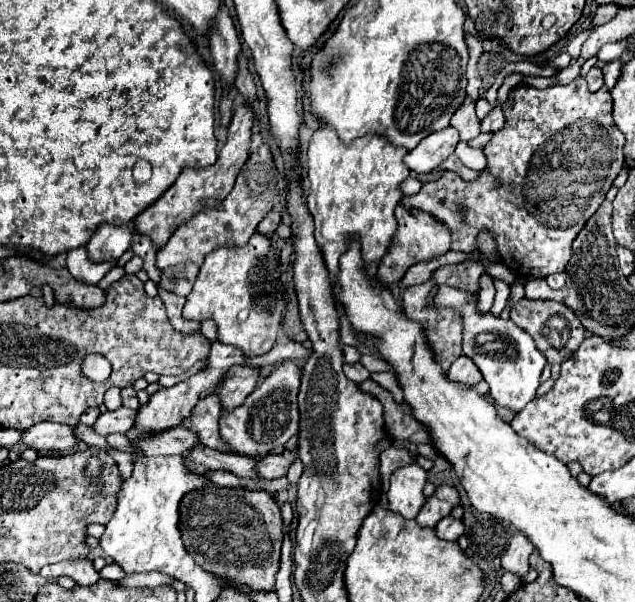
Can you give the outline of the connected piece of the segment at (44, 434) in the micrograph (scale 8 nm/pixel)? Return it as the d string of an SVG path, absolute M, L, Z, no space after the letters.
M39 422L23 430L19 442L41 454L41 452L51 452L51 450L67 450L75 446L79 440L73 436L71 426L57 424L57 422Z

